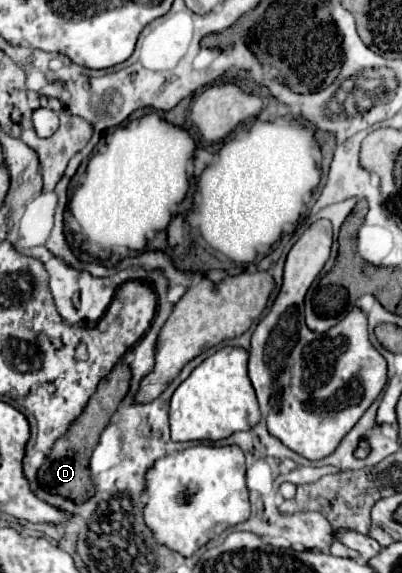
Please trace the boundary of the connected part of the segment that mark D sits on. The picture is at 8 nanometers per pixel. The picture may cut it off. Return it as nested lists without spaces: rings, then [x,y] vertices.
[[[119,362],[115,366],[115,370],[111,370],[111,374],[107,378],[103,378],[97,392],[91,396],[89,404],[85,406],[85,410],[77,418],[77,422],[71,426],[71,430],[67,430],[67,434],[63,438],[59,438],[55,442],[55,446],[51,448],[47,462],[39,470],[41,486],[45,486],[53,494],[69,496],[75,502],[85,502],[95,494],[95,486],[93,486],[91,472],[89,472],[89,458],[93,454],[93,448],[99,444],[101,432],[109,426],[109,420],[115,414],[119,402],[127,396],[129,386],[131,386],[131,368],[127,362]]]

